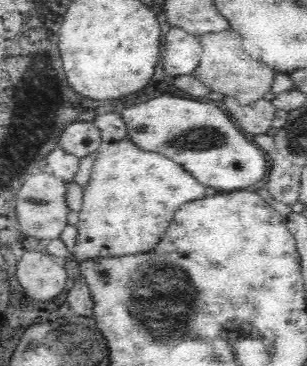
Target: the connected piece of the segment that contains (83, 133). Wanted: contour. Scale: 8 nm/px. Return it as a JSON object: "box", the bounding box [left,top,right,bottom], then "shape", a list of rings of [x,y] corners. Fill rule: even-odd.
{"box":[60,121,102,158],"shape":[[[76,121],[68,125],[60,137],[63,151],[78,158],[99,152],[102,145],[101,131],[90,121]]]}

